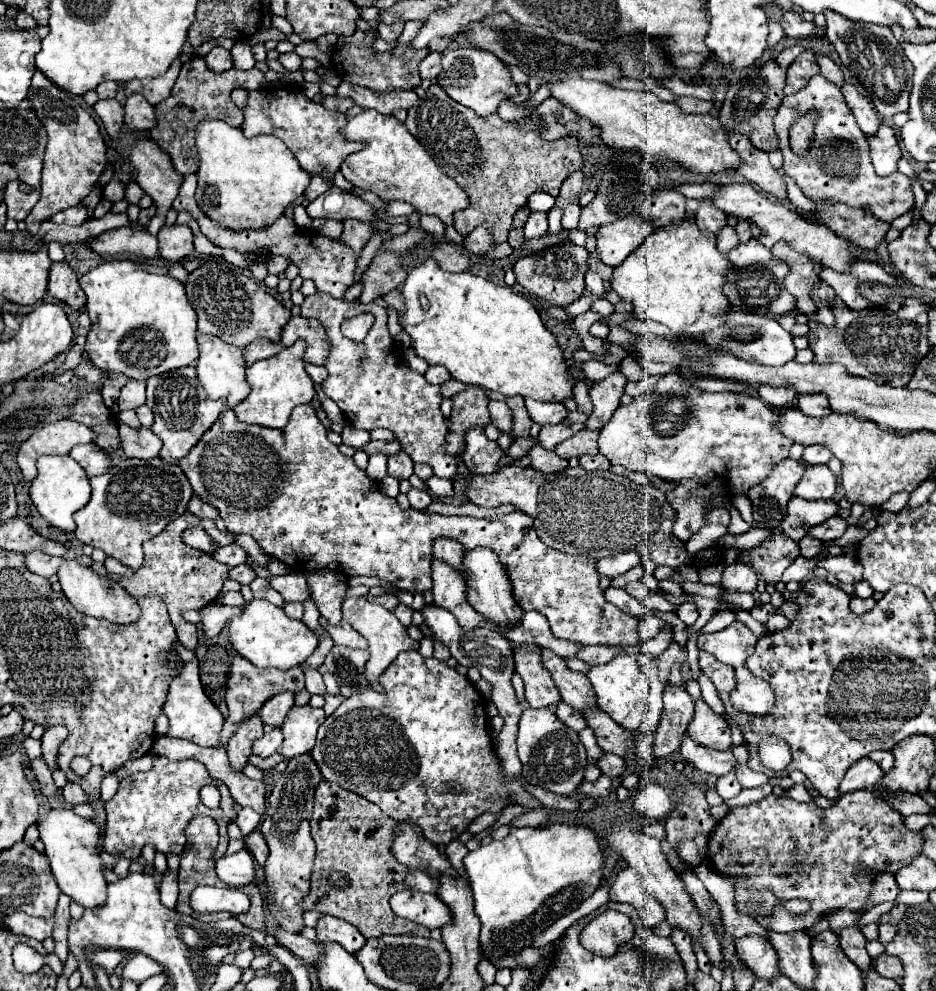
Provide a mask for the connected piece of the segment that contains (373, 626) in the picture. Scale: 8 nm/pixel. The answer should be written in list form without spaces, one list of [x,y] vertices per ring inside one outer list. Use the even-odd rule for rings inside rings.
[[[348,598],[342,604],[342,618],[354,628],[358,630],[366,640],[368,640],[368,652],[370,652],[370,660],[364,666],[364,676],[370,684],[372,690],[382,690],[378,684],[378,676],[390,666],[392,660],[396,660],[396,656],[404,650],[418,650],[418,642],[412,640],[406,632],[406,626],[400,624],[400,620],[394,616],[394,612],[386,610],[384,606],[370,602],[368,598]]]

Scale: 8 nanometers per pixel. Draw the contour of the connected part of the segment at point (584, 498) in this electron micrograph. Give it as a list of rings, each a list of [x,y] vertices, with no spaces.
[[[508,466],[500,468],[500,472],[486,474],[486,476],[470,476],[468,478],[468,498],[470,502],[486,508],[494,508],[500,504],[512,504],[516,510],[528,514],[534,524],[540,540],[544,544],[568,552],[568,554],[586,554],[590,558],[604,558],[616,552],[626,552],[626,550],[636,550],[640,556],[648,556],[654,560],[656,566],[700,566],[702,560],[692,558],[686,550],[686,544],[678,540],[672,532],[672,524],[676,518],[676,512],[672,504],[666,500],[666,496],[654,488],[654,486],[642,486],[636,484],[624,476],[618,476],[610,470],[602,472],[586,472],[584,468],[566,468],[564,472],[556,476],[544,476],[542,472],[532,472],[530,468],[518,468],[518,466]]]

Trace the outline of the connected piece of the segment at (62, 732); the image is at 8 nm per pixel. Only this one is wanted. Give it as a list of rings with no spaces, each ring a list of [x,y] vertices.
[[[64,726],[46,728],[46,732],[42,736],[42,752],[44,752],[44,760],[50,770],[58,768],[56,758],[58,758],[58,748],[64,742],[64,738],[68,738],[68,730]]]

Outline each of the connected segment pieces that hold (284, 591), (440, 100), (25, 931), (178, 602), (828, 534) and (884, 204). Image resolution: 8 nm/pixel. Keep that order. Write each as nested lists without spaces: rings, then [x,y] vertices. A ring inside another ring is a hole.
[[[290,572],[290,574],[284,574],[284,576],[270,576],[268,578],[270,586],[274,590],[278,590],[284,600],[308,600],[308,586],[304,584],[304,574],[298,574],[298,572]]]
[[[432,84],[426,96],[408,110],[404,126],[470,198],[470,206],[454,214],[454,228],[466,236],[484,222],[492,224],[496,248],[486,256],[488,260],[512,254],[513,248],[507,242],[508,228],[528,198],[540,190],[558,196],[564,178],[582,166],[578,142],[572,136],[554,142],[542,140],[538,136],[542,122],[536,116],[514,122],[504,122],[498,114],[482,118],[450,100],[438,84]]]
[[[14,912],[10,916],[6,916],[4,920],[6,928],[16,934],[16,936],[28,936],[28,938],[36,938],[36,940],[46,940],[52,936],[54,930],[54,918],[36,918],[24,912]]]
[[[186,512],[184,516],[172,520],[158,536],[146,540],[144,542],[144,564],[138,570],[134,570],[132,576],[122,576],[118,580],[118,584],[132,596],[144,596],[146,590],[162,596],[168,606],[170,622],[176,628],[176,636],[188,650],[196,648],[196,624],[186,622],[182,618],[182,612],[202,610],[204,606],[208,606],[214,600],[214,596],[218,594],[218,590],[222,588],[224,576],[228,574],[228,568],[224,568],[224,564],[216,564],[216,560],[212,560],[204,552],[194,550],[184,544],[182,532],[192,526],[202,526],[210,534],[215,544],[220,547],[233,543],[237,537],[231,532],[216,530],[216,524],[212,520],[200,520],[200,518],[192,516],[190,512]]]
[[[834,516],[834,518],[828,518],[826,522],[810,528],[810,530],[808,530],[808,536],[818,538],[818,540],[822,540],[822,542],[830,542],[830,540],[840,538],[840,536],[846,532],[846,528],[848,528],[846,520],[842,520],[840,516]]]
[[[816,74],[810,78],[808,86],[800,92],[786,96],[778,108],[778,114],[774,118],[774,130],[778,134],[778,148],[784,154],[784,172],[800,186],[800,190],[812,198],[812,200],[832,200],[832,202],[844,202],[848,206],[868,206],[870,214],[892,222],[894,218],[908,212],[914,204],[910,179],[900,172],[894,172],[886,178],[878,176],[874,172],[874,166],[870,162],[870,150],[864,132],[860,132],[856,118],[852,116],[852,110],[842,98],[842,92],[836,84],[828,82],[822,74]],[[808,112],[816,112],[816,140],[812,142],[808,156],[798,156],[790,148],[788,130],[790,126],[800,120],[800,116],[806,116]]]

